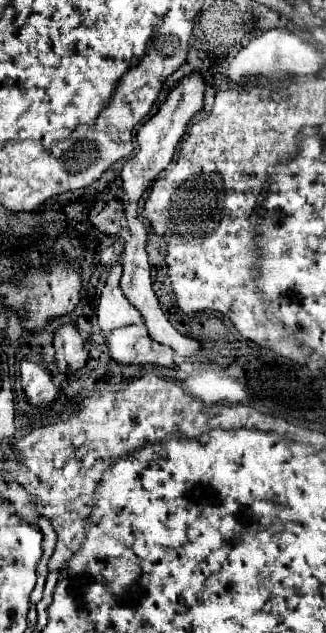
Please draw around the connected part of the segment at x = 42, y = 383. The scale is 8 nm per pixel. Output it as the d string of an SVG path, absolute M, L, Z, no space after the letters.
M35 360L21 362L21 386L31 406L49 406L57 398L57 388L51 374Z

